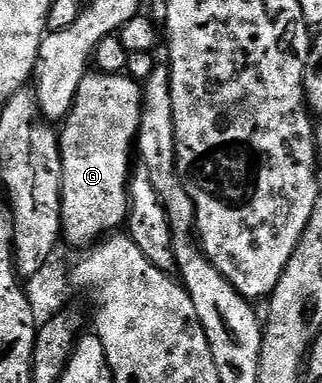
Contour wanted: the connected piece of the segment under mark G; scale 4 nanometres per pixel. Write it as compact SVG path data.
M87 72L83 74L81 80L78 82L78 91L76 92L76 98L70 109L70 113L66 115L64 121L60 126L60 133L58 136L58 147L60 148L60 156L62 157L62 232L61 237L66 238L74 246L82 246L81 248L89 247L91 244L97 243L103 236L109 235L111 232L117 231L119 227L126 221L126 215L130 212L130 191L128 189L128 183L132 177L132 169L130 170L130 154L132 158L132 151L136 146L136 139L138 137L138 125L140 124L140 116L142 115L142 86L135 82L133 78L127 76L125 73L121 74L104 74L101 72Z

